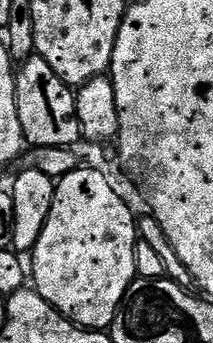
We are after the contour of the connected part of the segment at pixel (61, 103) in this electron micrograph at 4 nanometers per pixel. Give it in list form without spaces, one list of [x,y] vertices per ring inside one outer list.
[[[31,56],[16,69],[16,106],[18,107],[18,123],[22,123],[25,142],[29,146],[37,145],[40,149],[64,149],[67,145],[81,144],[80,124],[76,110],[76,94],[73,86],[68,85],[54,70],[46,59]]]

